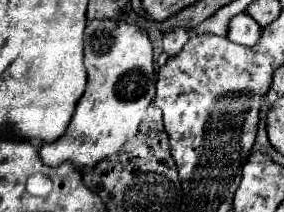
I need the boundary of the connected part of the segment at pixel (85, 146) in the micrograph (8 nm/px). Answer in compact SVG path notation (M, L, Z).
M113 19L87 21L83 61L87 67L87 89L77 103L73 119L63 137L55 143L43 143L39 149L43 163L51 167L63 161L73 161L77 169L83 165L93 167L107 155L117 153L135 135L155 95L153 45L147 33L133 23Z

